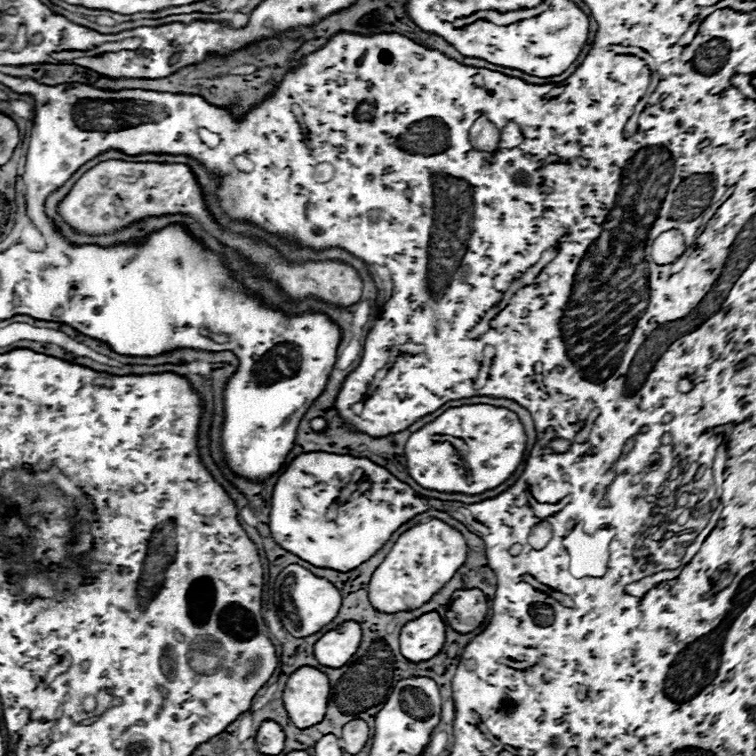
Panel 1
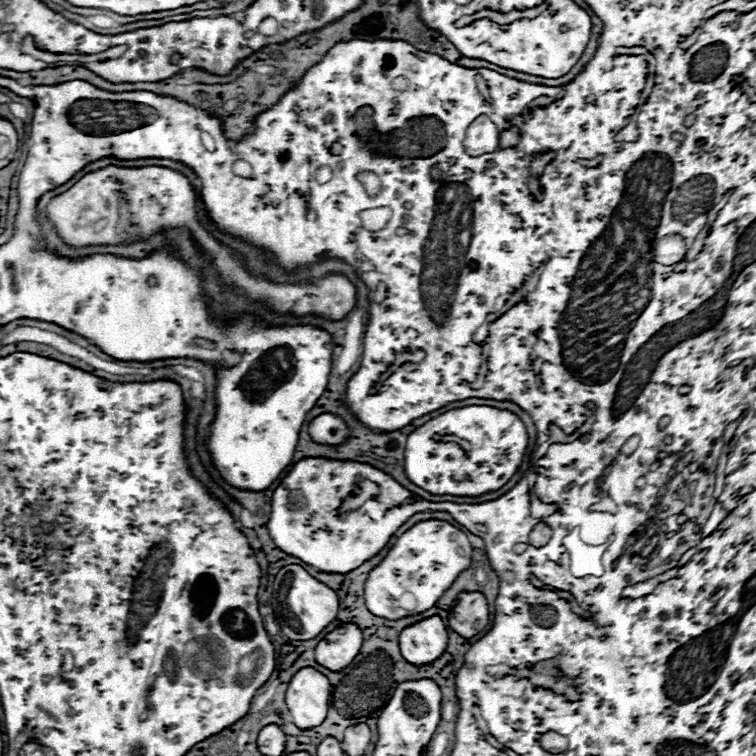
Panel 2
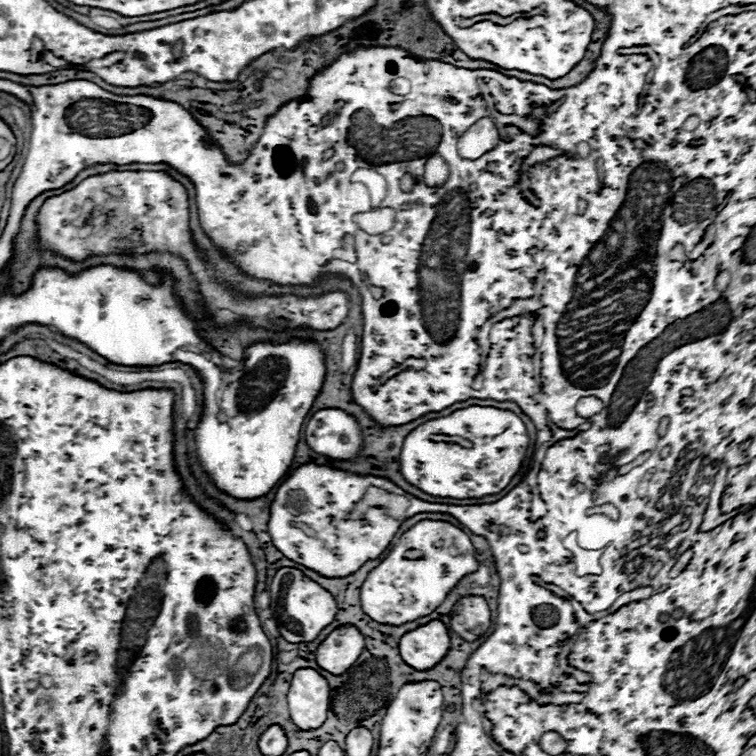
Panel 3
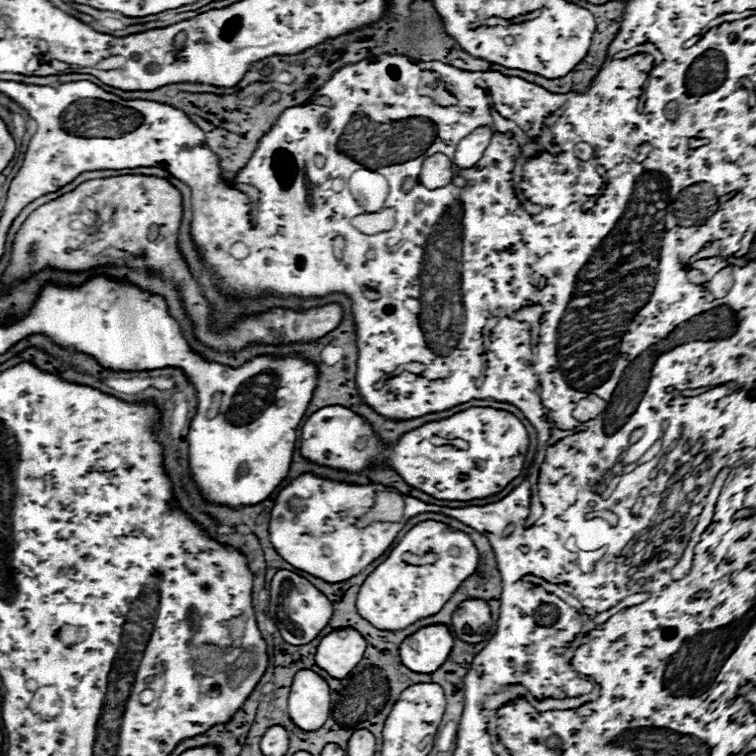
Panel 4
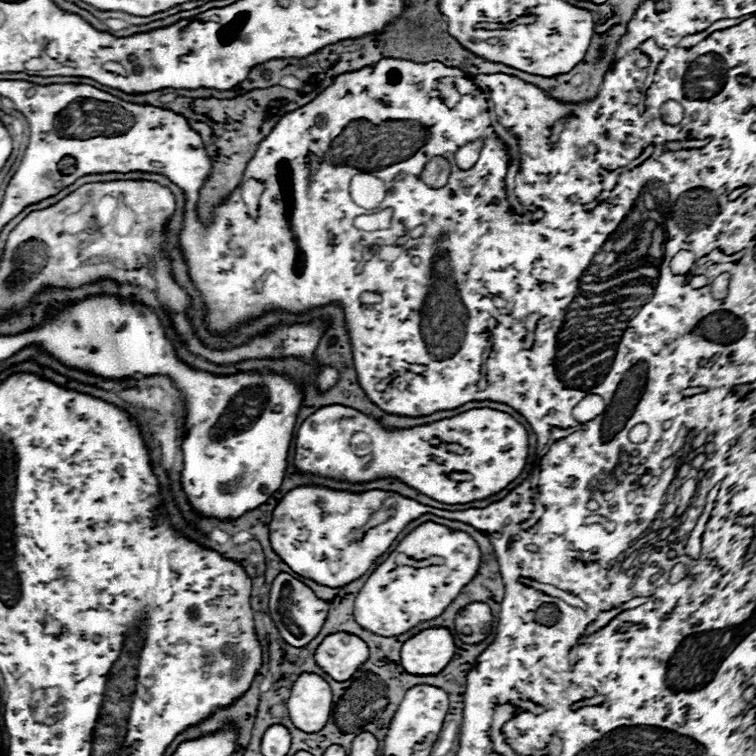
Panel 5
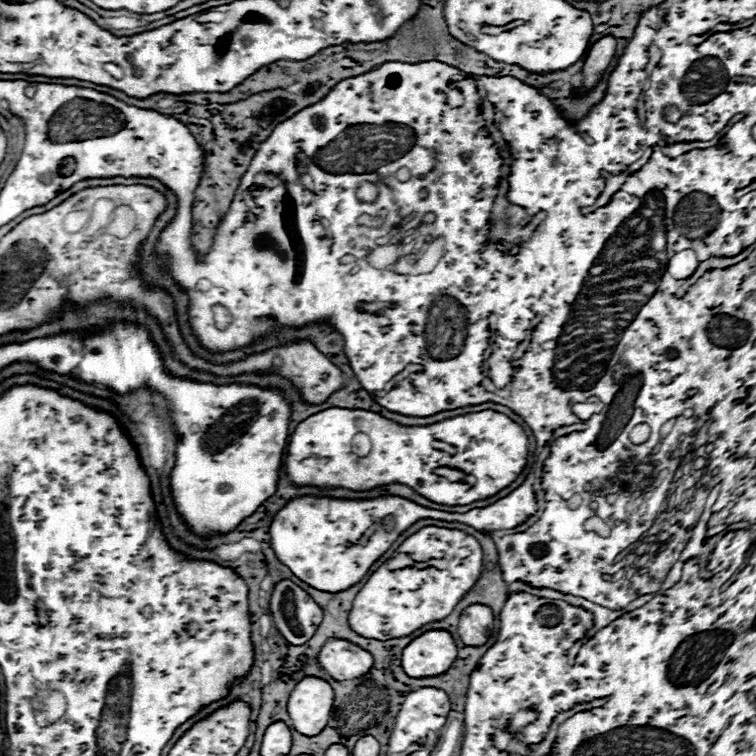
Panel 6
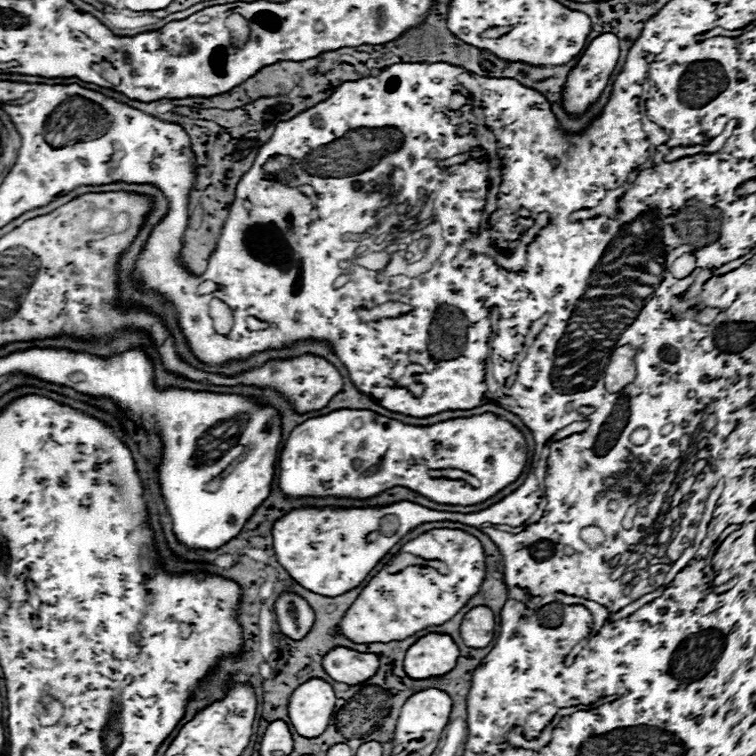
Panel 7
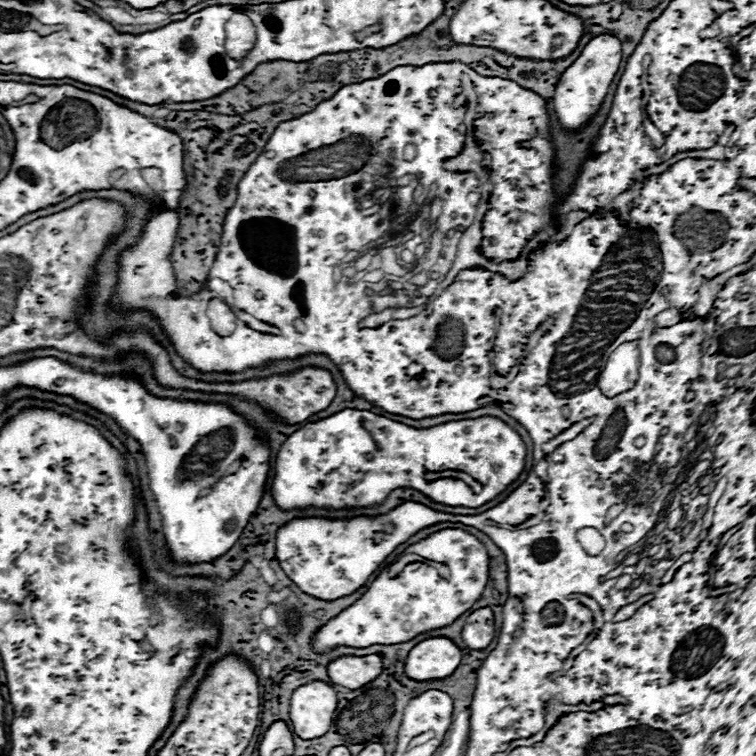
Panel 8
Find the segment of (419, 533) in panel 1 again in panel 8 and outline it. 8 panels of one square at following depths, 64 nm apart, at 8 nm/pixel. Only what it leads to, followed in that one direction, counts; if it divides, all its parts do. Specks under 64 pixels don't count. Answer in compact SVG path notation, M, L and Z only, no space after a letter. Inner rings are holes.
M440 530L418 544L406 548L410 554L418 554L426 560L446 564L454 578L440 578L433 567L422 562L408 564L394 578L388 578L384 570L364 592L360 600L340 612L336 618L328 620L312 638L312 650L316 654L328 652L338 646L350 648L368 648L374 644L398 644L416 638L422 632L438 630L452 624L460 618L472 604L481 597L488 582L490 558L484 545L471 534L463 530ZM465 547L467 548L464 548ZM460 570L460 572L456 572ZM456 574L464 574L456 578ZM402 584L402 586L400 586Z

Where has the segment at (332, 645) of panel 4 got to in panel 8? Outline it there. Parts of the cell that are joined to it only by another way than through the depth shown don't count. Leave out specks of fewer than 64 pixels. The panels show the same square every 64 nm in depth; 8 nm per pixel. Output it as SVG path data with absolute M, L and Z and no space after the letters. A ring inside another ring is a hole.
M342 656L330 662L328 676L334 684L358 690L382 674L380 656Z

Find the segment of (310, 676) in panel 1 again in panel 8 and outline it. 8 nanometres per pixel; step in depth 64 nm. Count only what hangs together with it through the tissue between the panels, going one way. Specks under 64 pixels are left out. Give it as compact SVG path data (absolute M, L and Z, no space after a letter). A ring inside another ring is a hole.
M314 680L296 688L290 698L290 720L294 732L304 740L322 738L334 722L336 708L338 698L330 684Z

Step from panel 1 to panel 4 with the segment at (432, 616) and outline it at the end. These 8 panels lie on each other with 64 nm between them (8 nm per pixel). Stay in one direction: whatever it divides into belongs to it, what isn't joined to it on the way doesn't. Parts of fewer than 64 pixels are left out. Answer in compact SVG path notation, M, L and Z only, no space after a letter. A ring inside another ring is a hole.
M426 626L410 634L400 644L400 660L408 670L414 670L418 674L432 674L446 662L452 646L454 638L448 626Z

